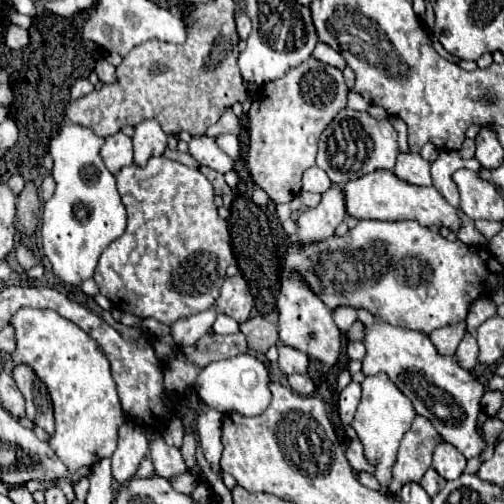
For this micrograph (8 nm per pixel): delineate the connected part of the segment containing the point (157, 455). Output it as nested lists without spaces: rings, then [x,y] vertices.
[[[157,438],[149,446],[149,458],[153,460],[155,472],[163,478],[175,478],[175,476],[187,472],[187,464],[181,456],[181,450],[175,446],[167,446],[163,442],[163,438]]]

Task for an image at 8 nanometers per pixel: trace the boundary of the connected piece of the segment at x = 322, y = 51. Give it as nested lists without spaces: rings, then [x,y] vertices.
[[[319,42],[319,44],[315,46],[315,50],[313,50],[313,58],[321,60],[323,64],[335,66],[335,68],[339,68],[339,70],[345,68],[345,60],[343,60],[343,56],[341,56],[337,50],[333,50],[331,46],[323,44],[323,42]]]

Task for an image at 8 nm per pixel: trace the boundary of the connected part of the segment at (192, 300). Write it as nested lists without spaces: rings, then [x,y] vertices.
[[[151,156],[147,166],[125,166],[117,174],[117,190],[127,208],[127,230],[121,238],[111,242],[95,268],[95,282],[101,294],[121,312],[129,312],[137,318],[155,318],[167,326],[183,316],[193,316],[215,304],[219,298],[221,282],[225,280],[225,268],[233,260],[231,236],[227,222],[217,214],[213,202],[211,182],[199,172],[173,162],[163,156]]]

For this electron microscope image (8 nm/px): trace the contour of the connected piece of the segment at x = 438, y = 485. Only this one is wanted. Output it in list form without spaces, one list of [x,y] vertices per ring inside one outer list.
[[[429,468],[427,472],[425,472],[425,476],[423,476],[423,480],[419,482],[423,488],[425,488],[425,492],[433,498],[433,496],[437,496],[439,494],[439,490],[443,488],[443,484],[445,484],[445,478],[441,478],[433,468]]]

